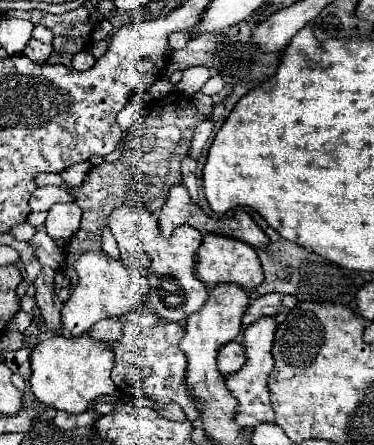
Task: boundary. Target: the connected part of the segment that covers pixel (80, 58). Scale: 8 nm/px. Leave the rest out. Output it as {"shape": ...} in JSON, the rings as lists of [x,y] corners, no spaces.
{"shape":[[[82,50],[82,52],[74,54],[74,60],[72,60],[72,66],[74,66],[76,70],[84,72],[84,70],[90,70],[94,62],[96,62],[96,60],[94,60],[94,56],[92,56],[92,54],[88,52],[88,50]]]}

